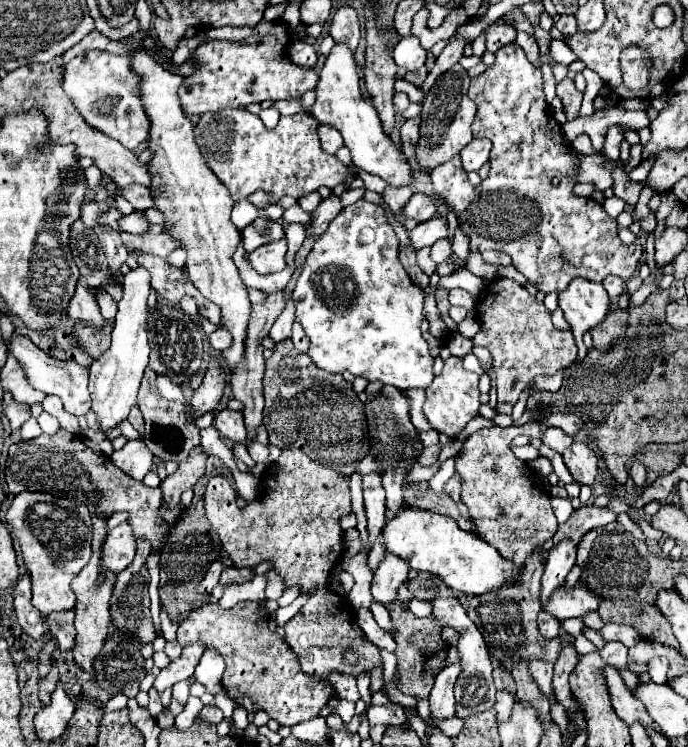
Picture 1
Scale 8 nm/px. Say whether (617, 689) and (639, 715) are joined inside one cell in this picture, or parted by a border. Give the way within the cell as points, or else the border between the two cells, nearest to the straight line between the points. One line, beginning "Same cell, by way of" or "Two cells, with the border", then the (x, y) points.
Same cell, by way of (627, 705)

